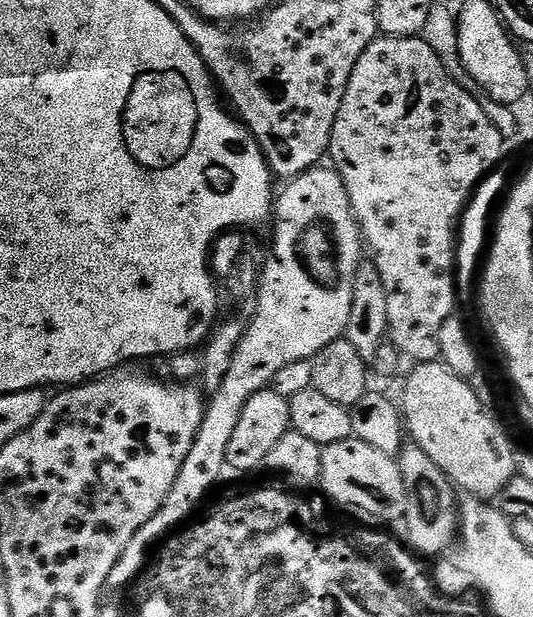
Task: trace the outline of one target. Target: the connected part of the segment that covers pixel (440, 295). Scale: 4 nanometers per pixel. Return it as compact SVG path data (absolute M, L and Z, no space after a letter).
M377 35L375 40L366 46L362 58L354 66L350 74L350 82L346 86L346 94L342 98L342 106L338 118L334 122L332 131L332 146L330 160L338 166L341 178L348 191L352 203L352 211L360 221L360 230L367 247L370 249L371 259L376 265L378 274L382 274L382 286L386 286L386 318L388 319L387 339L397 347L401 356L410 357L416 364L431 364L440 360L440 331L447 320L453 319L456 308L456 290L458 280L454 275L454 261L457 259L458 249L458 221L469 203L474 182L480 174L481 168L487 168L497 158L500 147L506 143L491 118L486 114L483 103L475 100L458 81L452 76L439 54L422 38L414 36L385 36Z

